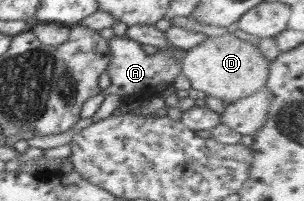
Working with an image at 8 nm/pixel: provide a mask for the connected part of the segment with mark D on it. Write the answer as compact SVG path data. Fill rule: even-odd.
M228 34L206 37L203 42L188 49L182 62L182 73L200 94L221 98L228 104L251 96L266 86L269 63L255 45L235 37L234 34Z

